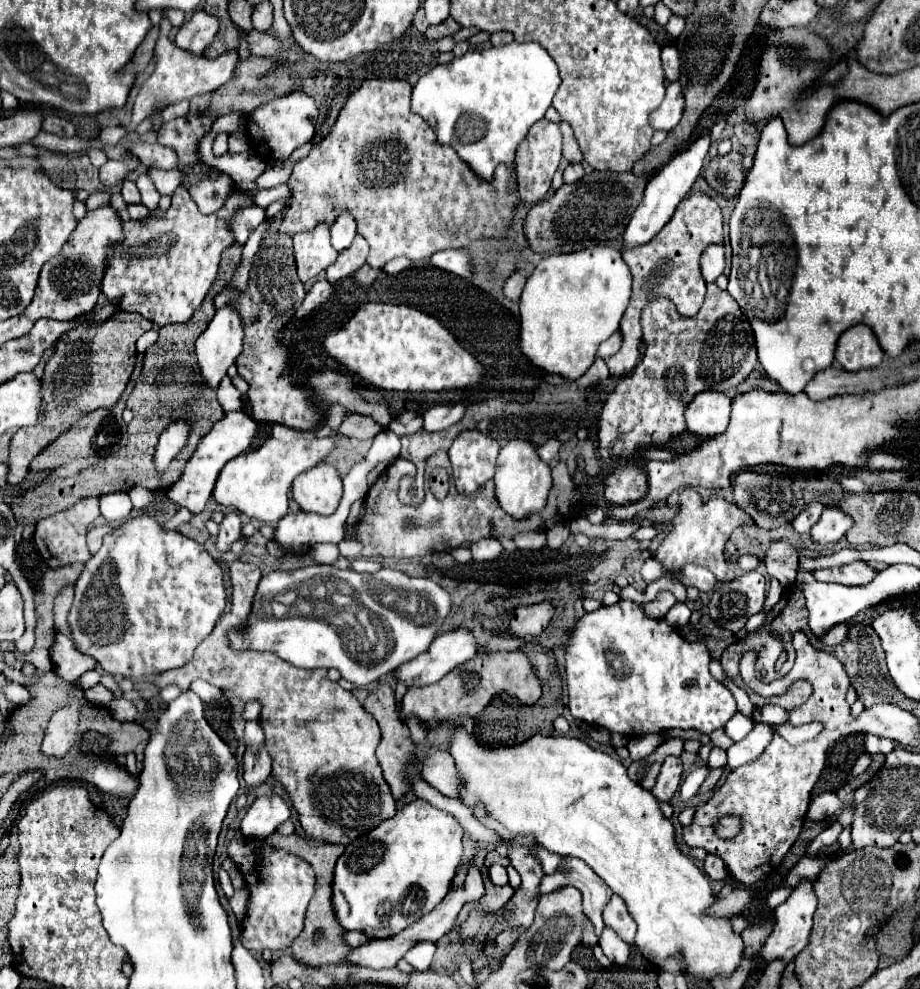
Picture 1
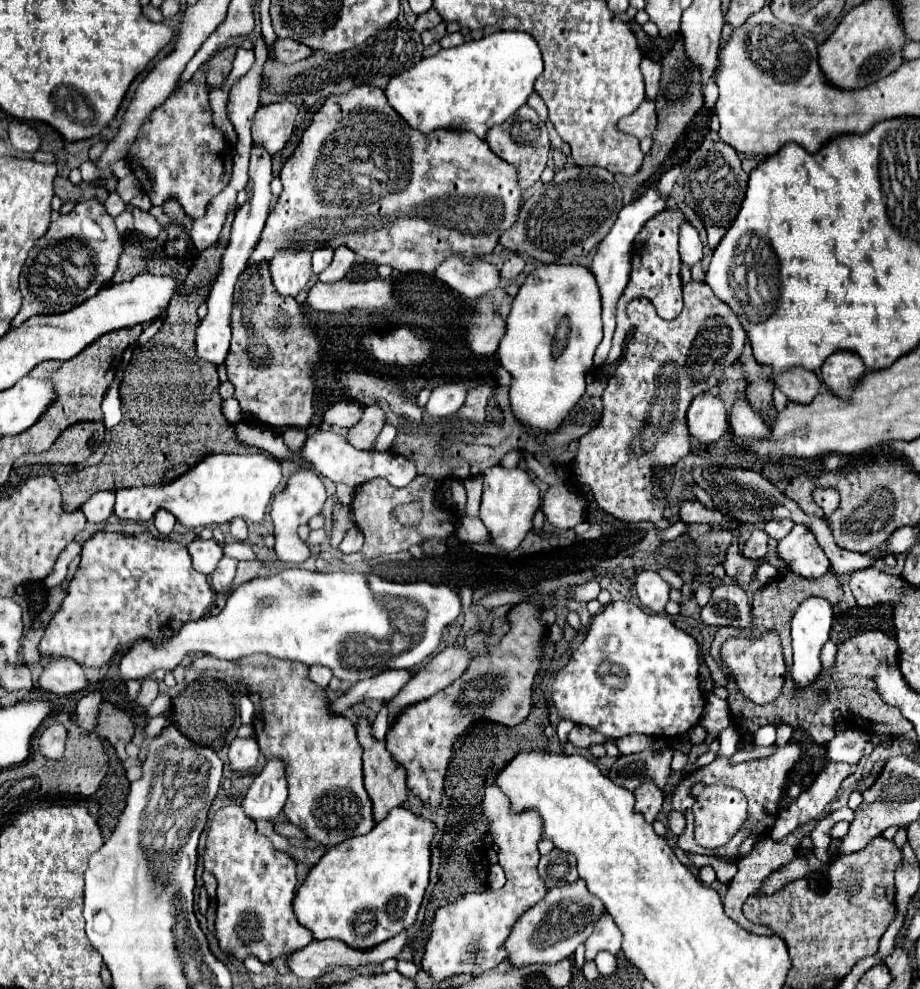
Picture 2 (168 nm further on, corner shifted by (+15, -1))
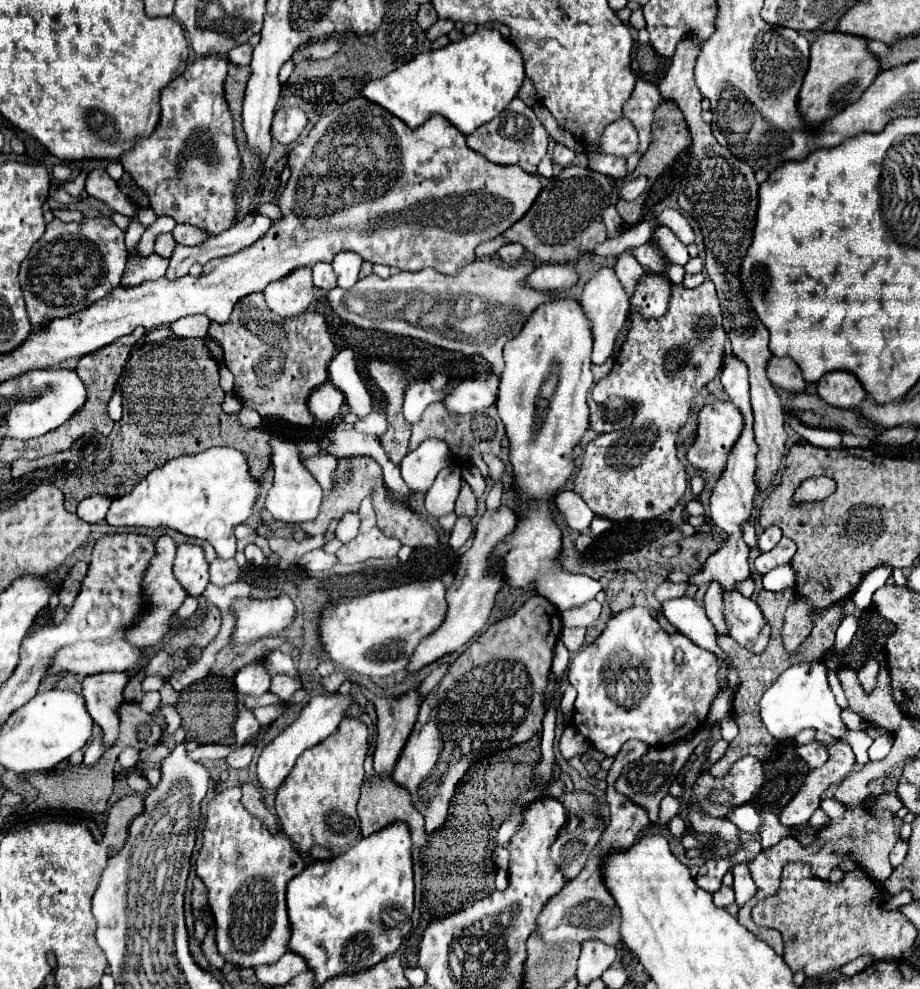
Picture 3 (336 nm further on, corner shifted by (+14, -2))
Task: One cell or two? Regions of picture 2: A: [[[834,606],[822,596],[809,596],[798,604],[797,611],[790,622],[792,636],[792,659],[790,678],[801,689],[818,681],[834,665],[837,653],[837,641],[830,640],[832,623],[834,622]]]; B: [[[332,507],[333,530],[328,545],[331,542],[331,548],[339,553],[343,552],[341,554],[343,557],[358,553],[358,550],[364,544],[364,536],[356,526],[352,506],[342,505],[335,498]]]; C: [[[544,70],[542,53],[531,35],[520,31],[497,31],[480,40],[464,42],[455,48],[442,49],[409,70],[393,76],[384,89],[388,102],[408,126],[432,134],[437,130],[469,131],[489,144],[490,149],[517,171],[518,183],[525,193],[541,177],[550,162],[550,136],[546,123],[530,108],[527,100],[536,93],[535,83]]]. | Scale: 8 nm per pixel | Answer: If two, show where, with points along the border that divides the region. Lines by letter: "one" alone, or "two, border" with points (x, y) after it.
A: two, border (829, 639), (819, 650), (823, 672)
B: two, border (355, 525), (345, 531), (337, 550)
C: two, border (526, 104), (524, 103), (499, 125), (494, 125), (486, 133), (484, 141)

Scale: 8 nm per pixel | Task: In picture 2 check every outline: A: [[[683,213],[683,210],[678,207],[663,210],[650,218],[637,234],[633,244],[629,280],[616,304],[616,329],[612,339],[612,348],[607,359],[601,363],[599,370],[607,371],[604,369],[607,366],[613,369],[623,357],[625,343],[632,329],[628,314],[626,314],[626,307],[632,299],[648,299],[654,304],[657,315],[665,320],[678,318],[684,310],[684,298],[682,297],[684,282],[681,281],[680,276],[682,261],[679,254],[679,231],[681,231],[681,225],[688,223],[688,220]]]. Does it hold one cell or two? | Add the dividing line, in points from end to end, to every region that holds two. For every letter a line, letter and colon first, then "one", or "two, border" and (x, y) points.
A: one

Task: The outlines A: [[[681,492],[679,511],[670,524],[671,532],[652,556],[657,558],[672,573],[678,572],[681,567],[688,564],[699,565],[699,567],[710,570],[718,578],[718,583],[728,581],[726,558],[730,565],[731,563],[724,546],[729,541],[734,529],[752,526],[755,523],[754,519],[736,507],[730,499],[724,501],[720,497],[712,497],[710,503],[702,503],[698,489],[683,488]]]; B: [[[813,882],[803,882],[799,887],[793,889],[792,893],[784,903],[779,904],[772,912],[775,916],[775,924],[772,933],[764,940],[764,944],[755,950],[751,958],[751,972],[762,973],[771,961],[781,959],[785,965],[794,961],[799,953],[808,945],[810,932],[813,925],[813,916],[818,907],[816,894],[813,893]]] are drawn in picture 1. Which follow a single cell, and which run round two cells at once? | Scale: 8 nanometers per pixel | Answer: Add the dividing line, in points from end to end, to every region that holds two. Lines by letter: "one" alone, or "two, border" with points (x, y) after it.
A: one
B: one

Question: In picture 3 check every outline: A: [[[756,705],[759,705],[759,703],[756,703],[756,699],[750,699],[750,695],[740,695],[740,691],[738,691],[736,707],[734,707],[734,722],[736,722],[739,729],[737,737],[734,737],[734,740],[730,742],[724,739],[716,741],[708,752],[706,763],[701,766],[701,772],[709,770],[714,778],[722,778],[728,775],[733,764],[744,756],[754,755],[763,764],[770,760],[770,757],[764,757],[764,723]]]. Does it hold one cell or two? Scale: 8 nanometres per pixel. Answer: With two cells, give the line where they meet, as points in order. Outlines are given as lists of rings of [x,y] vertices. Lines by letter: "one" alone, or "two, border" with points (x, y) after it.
A: two, border (729, 742), (724, 754), (709, 770)

